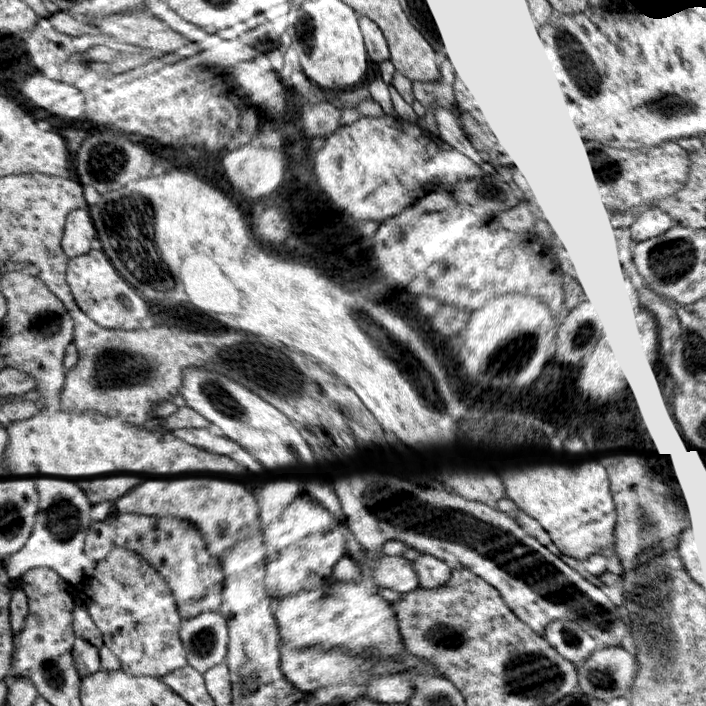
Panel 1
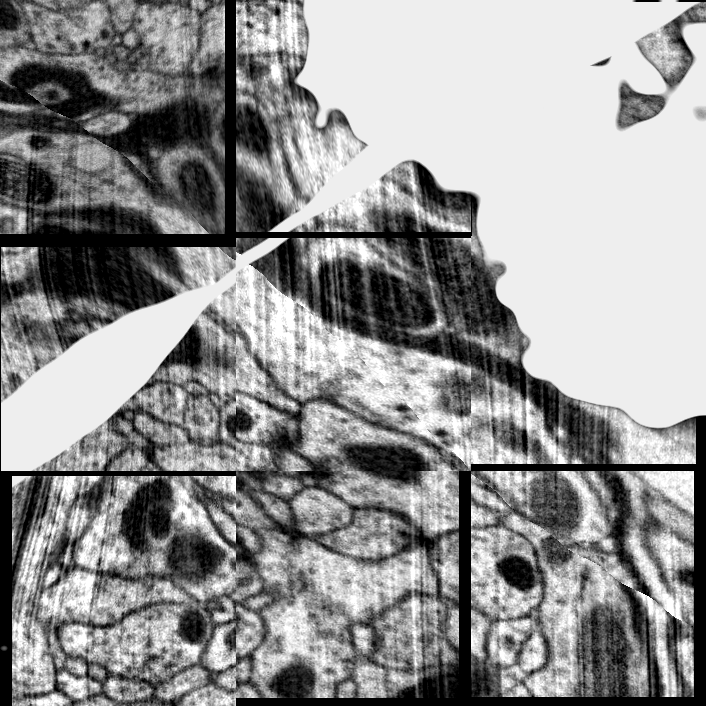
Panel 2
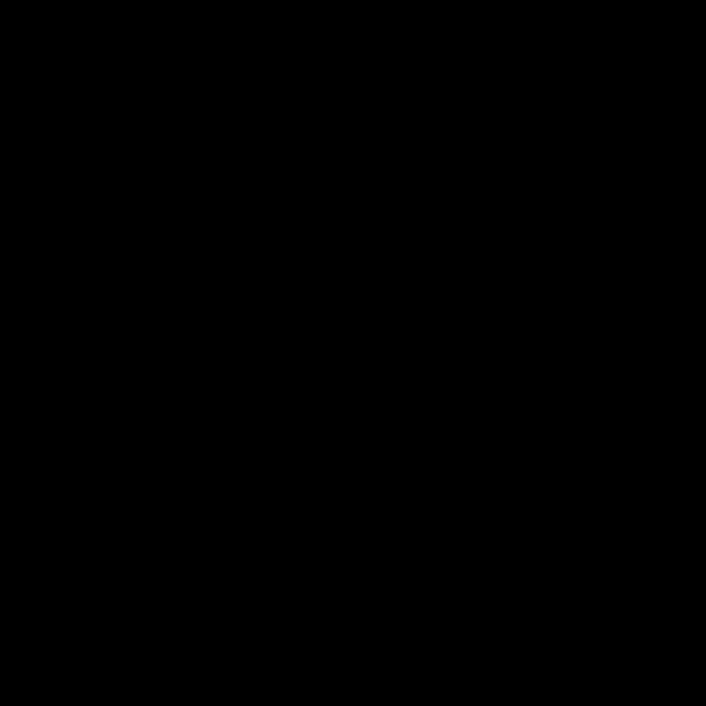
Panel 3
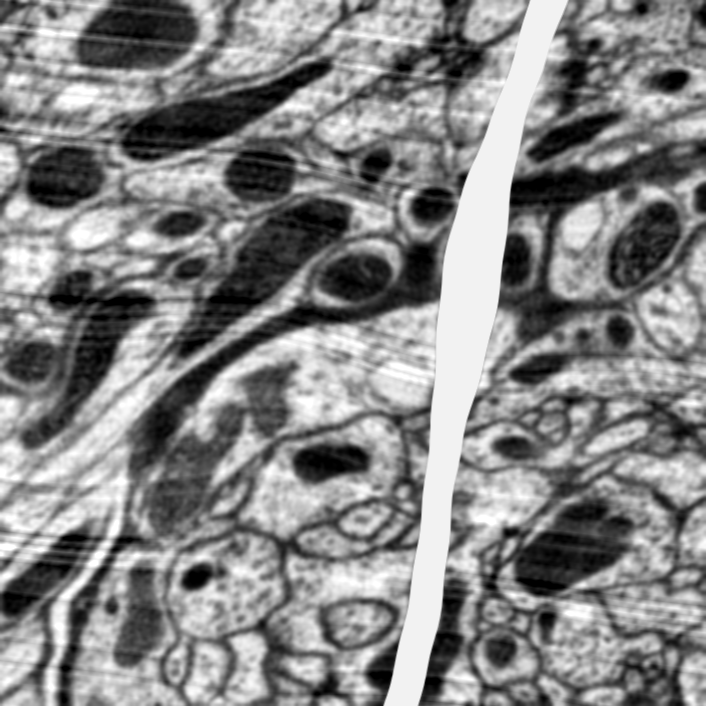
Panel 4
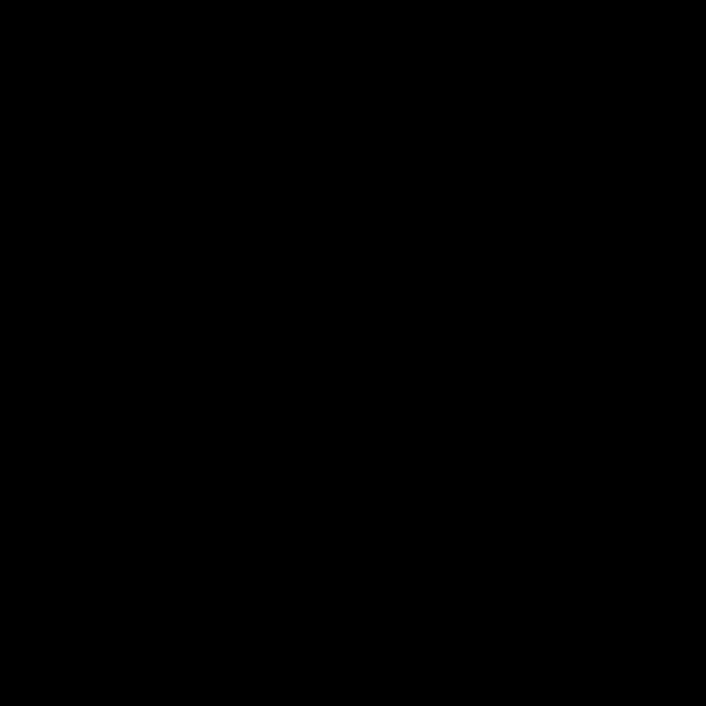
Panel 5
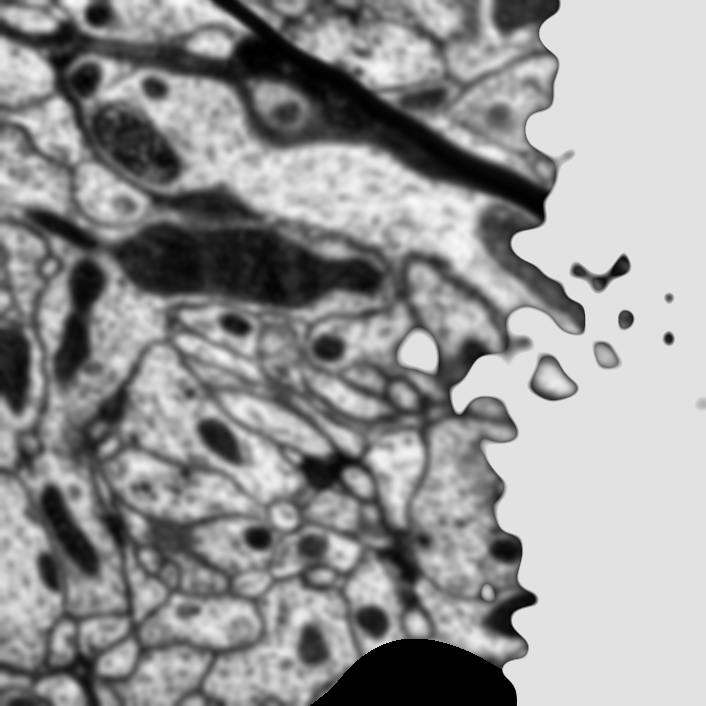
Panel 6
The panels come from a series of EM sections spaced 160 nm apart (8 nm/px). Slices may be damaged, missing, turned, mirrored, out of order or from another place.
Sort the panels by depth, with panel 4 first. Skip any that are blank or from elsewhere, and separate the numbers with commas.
4, 2, 6, 1

